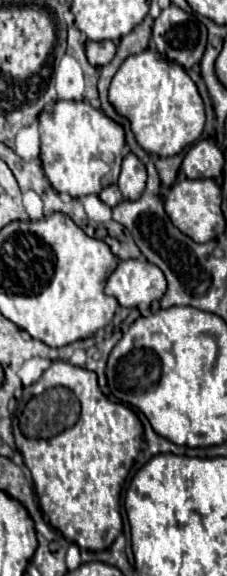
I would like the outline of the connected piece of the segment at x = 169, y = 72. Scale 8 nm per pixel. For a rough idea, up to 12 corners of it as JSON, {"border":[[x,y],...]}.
{"border":[[154,48],[128,56],[110,102],[138,144],[174,156],[204,128],[204,102]]}

